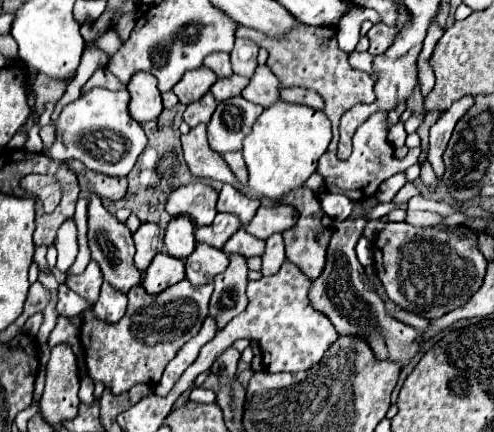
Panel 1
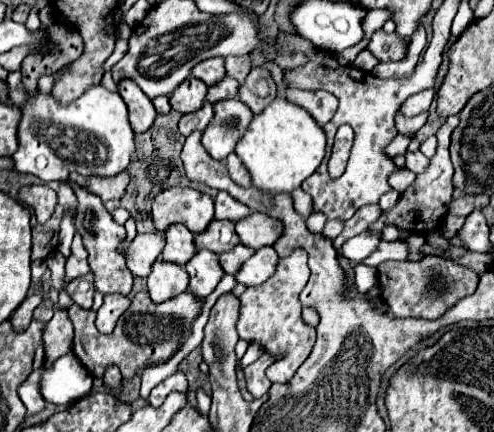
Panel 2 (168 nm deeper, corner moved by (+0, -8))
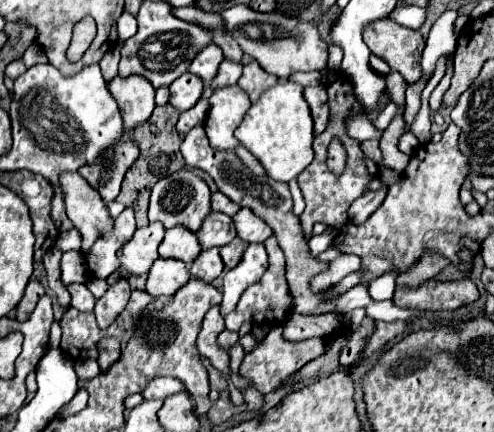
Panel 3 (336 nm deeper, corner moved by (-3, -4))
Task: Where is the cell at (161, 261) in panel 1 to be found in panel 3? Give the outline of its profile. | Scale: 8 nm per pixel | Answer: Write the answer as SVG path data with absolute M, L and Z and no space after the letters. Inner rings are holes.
M158 258L146 278L146 292L150 296L172 296L190 280L188 266L180 260Z

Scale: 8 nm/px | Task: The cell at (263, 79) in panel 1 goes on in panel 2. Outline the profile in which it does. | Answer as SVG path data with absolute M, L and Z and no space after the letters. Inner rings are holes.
M253 68L239 88L239 98L251 108L253 114L261 112L277 96L277 86L265 68Z

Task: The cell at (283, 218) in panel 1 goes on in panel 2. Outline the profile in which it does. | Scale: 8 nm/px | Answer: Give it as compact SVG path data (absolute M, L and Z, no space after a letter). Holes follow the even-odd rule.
M253 212L245 220L237 222L237 234L241 244L257 250L275 244L275 240L283 234L283 226L281 220L265 216L263 212Z

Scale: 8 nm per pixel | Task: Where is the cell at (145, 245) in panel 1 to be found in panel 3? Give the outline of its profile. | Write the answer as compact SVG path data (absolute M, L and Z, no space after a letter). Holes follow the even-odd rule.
M156 222L138 228L134 236L118 252L120 266L134 276L146 274L154 264L154 260L158 258L158 244L164 238L164 232L166 232L164 226Z

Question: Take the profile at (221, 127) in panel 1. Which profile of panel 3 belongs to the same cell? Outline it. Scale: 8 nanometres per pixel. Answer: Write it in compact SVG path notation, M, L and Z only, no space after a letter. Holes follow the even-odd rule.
M238 84L214 90L210 96L210 110L206 118L206 136L216 150L232 150L238 146L234 130L238 128L244 112L250 108L248 94Z

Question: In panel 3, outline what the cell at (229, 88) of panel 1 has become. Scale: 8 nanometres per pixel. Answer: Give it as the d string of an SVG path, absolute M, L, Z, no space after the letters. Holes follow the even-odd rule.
M224 58L222 64L220 64L220 68L218 68L218 74L216 74L216 78L210 82L210 86L212 86L214 90L216 90L216 88L224 88L224 86L230 86L230 84L236 84L240 76L242 76L242 64Z

